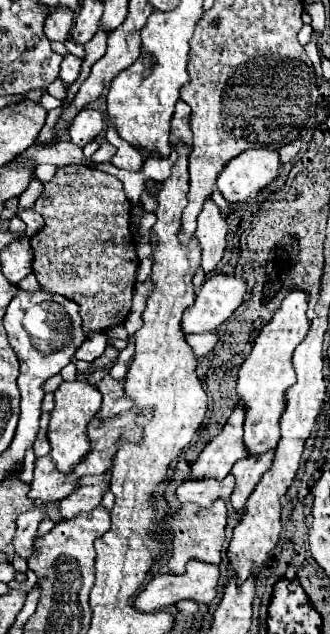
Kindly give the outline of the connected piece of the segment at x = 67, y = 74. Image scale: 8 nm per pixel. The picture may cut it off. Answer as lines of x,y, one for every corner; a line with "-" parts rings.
65,55
63,63
61,63
61,81
65,83
65,89
69,89
77,79
79,79
79,73
81,73
81,59
77,59
75,55

